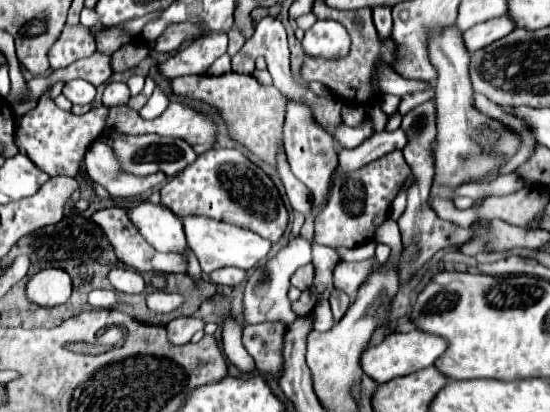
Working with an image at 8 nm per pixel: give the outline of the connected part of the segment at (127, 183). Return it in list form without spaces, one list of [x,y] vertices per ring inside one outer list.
[[[95,141],[87,150],[84,167],[91,179],[101,183],[113,197],[136,197],[147,193],[149,201],[160,204],[159,191],[167,181],[166,175],[158,171],[155,175],[141,177],[123,172],[111,147],[101,141]]]

